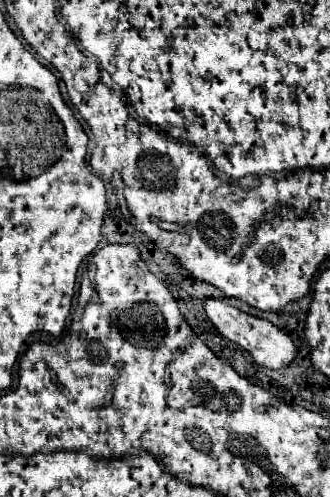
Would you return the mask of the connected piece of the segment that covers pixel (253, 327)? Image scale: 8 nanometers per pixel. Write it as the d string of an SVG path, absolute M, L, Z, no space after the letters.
M207 299L205 303L205 311L207 311L207 317L211 319L211 323L217 327L217 331L227 337L229 341L241 345L245 351L249 351L249 355L263 367L267 369L281 369L285 365L289 365L295 355L297 355L297 347L293 345L293 341L279 329L275 327L273 323L265 321L265 319L259 319L259 317L253 317L249 313L243 313L223 301L213 301L213 299Z

